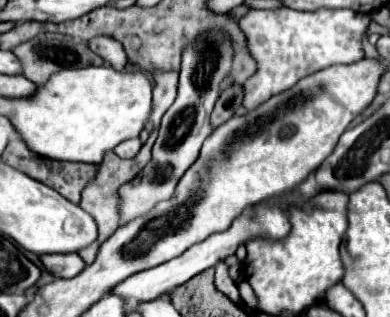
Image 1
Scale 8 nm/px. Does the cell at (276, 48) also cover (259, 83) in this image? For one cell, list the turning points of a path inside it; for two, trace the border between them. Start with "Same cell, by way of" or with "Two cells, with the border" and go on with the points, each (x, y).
Same cell, by way of (263, 66)

